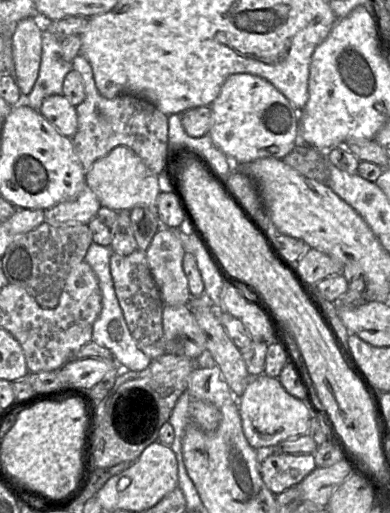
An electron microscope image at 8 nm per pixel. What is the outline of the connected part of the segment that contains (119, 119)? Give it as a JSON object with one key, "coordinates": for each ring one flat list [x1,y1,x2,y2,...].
{"coordinates":[[79,53,71,64,72,69,80,74,85,90,83,102,76,106,78,128,71,138,84,172,115,147,126,146,142,159,153,174,160,176,168,155,168,116,152,102,131,94,120,94,111,99,103,97,97,90,92,67,82,54]]}

